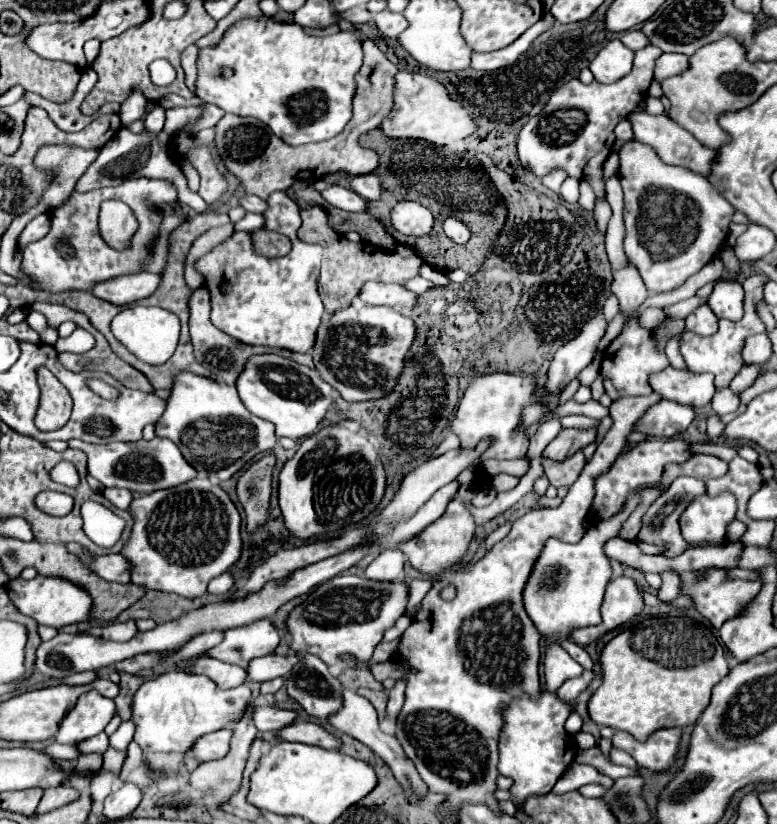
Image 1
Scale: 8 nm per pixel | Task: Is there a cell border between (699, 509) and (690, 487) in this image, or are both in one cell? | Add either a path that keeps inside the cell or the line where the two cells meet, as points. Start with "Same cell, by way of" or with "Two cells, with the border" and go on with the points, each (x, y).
Two cells, with the border (689, 545), (682, 534), (678, 520), (684, 513), (684, 510), (694, 500), (701, 498), (707, 493)

